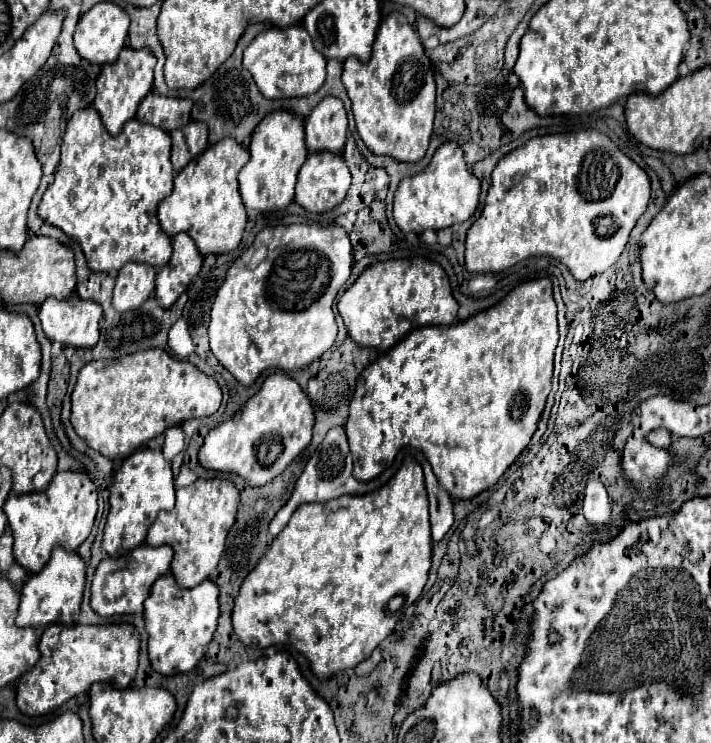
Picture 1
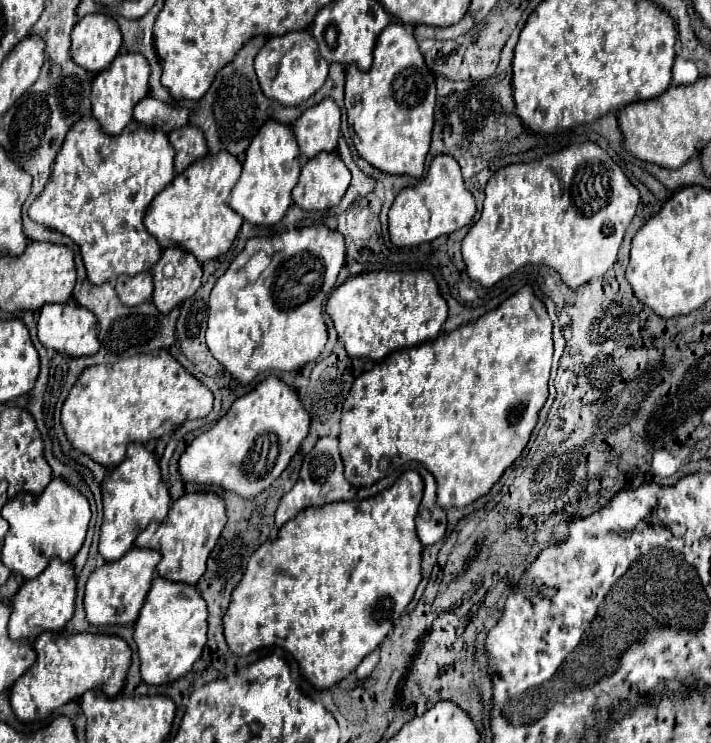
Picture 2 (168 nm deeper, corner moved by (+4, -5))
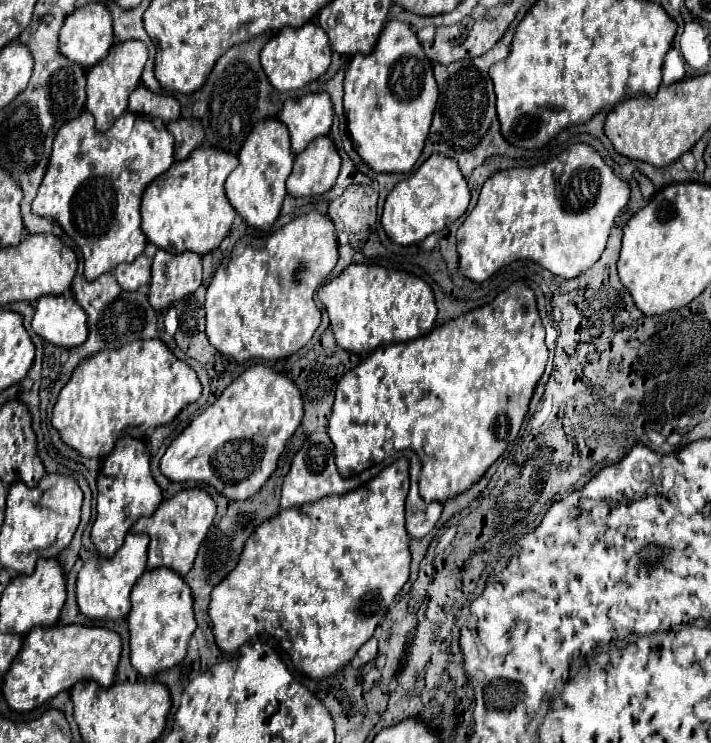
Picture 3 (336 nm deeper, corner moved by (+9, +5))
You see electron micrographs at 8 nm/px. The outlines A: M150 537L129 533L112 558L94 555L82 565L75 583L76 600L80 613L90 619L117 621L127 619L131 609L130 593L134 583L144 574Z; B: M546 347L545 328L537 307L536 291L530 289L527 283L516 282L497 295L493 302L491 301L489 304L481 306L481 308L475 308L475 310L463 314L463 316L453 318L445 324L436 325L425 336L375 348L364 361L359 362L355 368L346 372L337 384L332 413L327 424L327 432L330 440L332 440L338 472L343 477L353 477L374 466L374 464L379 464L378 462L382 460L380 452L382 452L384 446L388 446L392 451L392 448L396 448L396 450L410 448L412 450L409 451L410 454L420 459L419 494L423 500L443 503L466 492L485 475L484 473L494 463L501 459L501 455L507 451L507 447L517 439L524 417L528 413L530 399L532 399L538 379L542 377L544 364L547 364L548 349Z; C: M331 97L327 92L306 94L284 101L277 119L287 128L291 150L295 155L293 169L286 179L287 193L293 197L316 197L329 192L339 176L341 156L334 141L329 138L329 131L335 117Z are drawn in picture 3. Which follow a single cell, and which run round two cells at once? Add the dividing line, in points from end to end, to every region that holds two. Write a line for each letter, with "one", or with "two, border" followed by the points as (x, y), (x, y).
A: one
B: one
C: two, border (328, 135), (315, 137), (302, 151), (295, 155)

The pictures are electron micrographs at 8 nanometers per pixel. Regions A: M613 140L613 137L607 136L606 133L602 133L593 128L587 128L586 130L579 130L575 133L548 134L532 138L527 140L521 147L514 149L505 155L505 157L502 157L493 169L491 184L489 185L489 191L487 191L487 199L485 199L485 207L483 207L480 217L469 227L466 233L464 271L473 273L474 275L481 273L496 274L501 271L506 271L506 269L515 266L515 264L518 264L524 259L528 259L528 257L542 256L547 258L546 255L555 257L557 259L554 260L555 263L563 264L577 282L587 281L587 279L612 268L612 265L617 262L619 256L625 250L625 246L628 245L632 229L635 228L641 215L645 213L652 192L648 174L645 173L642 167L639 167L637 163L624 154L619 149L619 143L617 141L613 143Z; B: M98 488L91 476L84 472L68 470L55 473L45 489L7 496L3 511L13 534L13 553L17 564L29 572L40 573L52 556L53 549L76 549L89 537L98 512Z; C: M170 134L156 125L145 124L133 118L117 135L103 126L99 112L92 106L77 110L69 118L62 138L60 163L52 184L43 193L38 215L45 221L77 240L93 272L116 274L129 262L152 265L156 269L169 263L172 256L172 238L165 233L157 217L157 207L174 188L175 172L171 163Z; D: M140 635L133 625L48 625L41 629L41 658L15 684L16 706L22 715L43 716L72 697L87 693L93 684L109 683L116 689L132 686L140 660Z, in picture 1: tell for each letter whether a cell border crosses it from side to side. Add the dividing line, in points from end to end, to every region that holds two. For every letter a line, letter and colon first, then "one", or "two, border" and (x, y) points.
A: one
B: one
C: one
D: one

